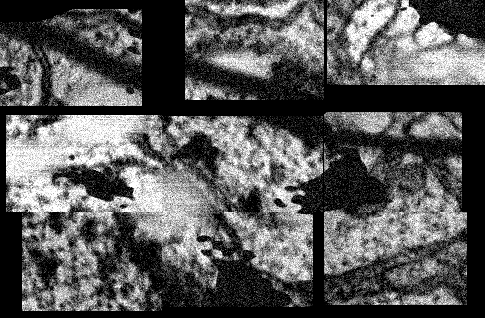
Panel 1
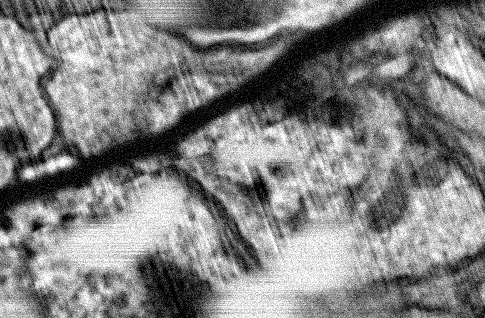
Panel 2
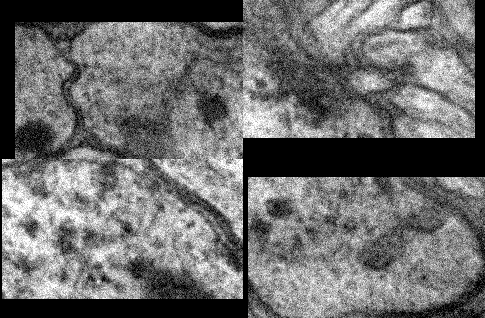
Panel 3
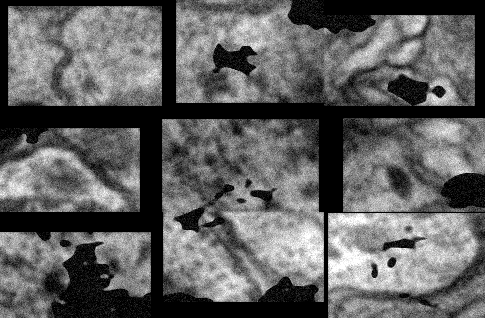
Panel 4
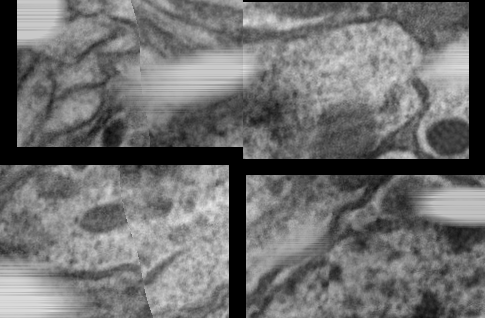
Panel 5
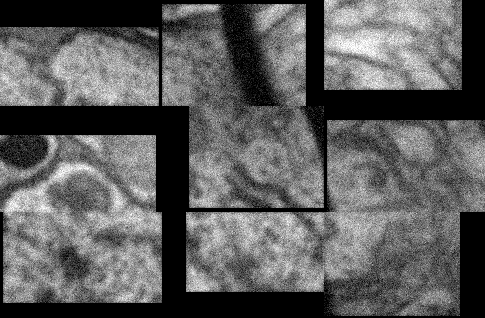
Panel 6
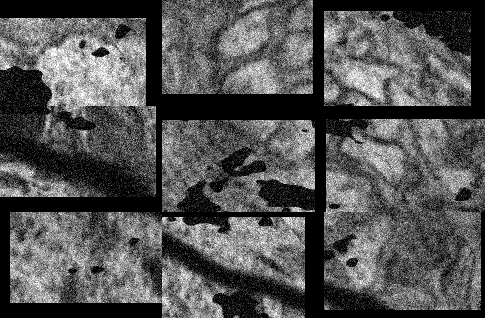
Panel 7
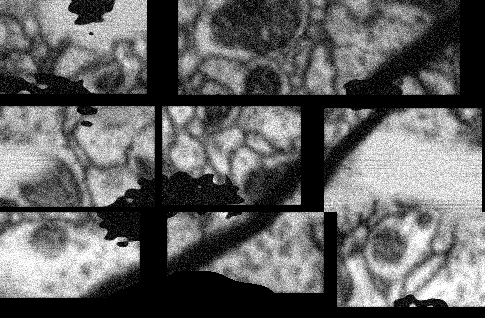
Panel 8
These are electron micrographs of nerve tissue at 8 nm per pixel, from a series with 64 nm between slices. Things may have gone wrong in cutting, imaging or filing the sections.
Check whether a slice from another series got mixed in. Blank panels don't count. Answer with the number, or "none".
8

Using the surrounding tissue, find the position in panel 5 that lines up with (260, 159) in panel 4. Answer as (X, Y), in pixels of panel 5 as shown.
(210, 175)

